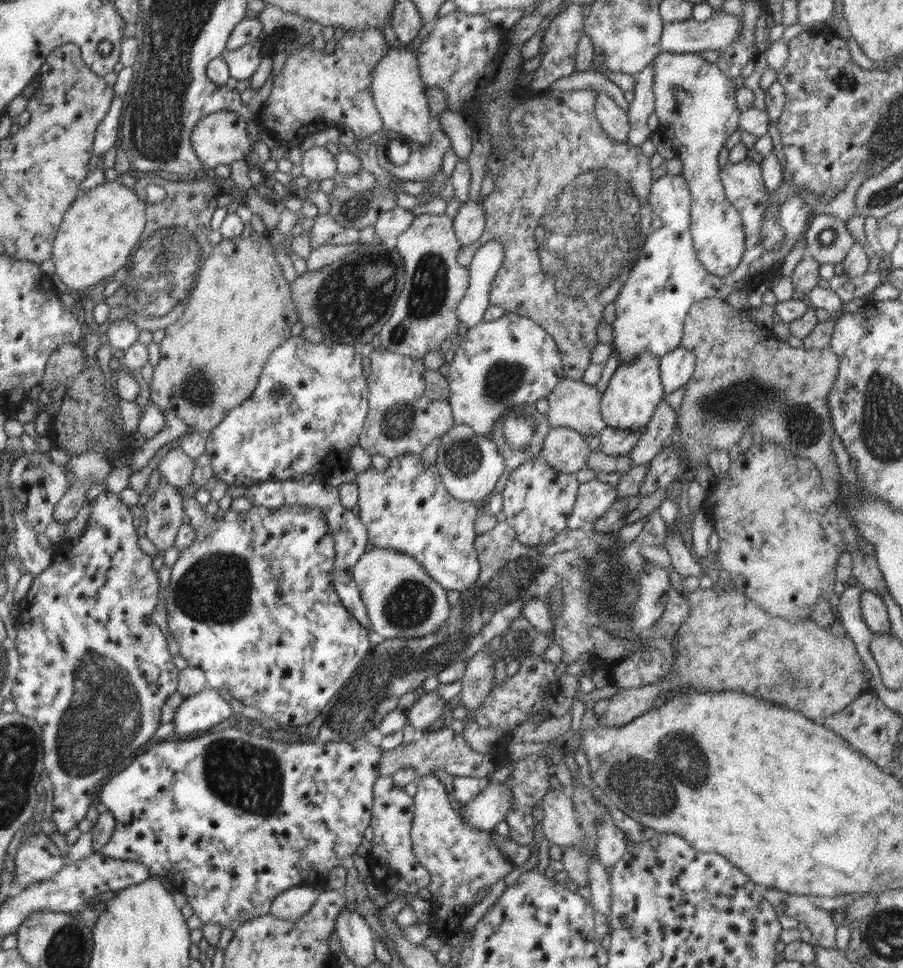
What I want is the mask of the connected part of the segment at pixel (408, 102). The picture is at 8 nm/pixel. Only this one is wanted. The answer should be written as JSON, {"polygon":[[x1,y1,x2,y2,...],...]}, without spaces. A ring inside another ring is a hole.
{"polygon":[[406,46,390,47,388,54,379,60,374,69,370,85,375,107,388,134,422,145,431,141,432,133,428,127,430,111,425,89,414,50]]}

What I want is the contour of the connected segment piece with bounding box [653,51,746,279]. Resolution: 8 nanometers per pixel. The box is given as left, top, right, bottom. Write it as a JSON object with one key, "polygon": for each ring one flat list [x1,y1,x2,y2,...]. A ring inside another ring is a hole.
{"polygon":[[660,52,653,60,655,77,653,93,655,98,655,115,659,120,657,132,662,138,666,137,673,144,676,157,682,160,680,174,689,185,690,198,690,234,693,239,693,248,698,261,713,277,719,279,734,272,744,256,746,250,746,233,738,210,730,204,725,195,718,167,718,156,724,143,739,129,739,108,735,101,737,90,733,79,726,76,716,63,705,60,699,53,671,53]]}

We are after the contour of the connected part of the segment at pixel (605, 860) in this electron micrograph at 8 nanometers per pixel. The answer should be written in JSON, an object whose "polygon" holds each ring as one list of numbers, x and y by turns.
{"polygon":[[611,819,599,822,596,840,597,860,604,868,614,866,627,852,630,841]]}

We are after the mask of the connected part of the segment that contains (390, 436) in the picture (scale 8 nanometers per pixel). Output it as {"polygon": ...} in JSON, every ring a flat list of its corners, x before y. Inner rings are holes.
{"polygon":[[383,346,374,348,369,358,372,361,372,366,370,377,367,378,368,410,357,444,371,456,381,454,391,459,395,456,410,453,420,457,424,448,434,438,441,438,454,426,452,409,449,403,448,378,441,376,436,371,427,370,424,362,420,359,390,352],[436,396,440,396,437,404,433,402]]}

